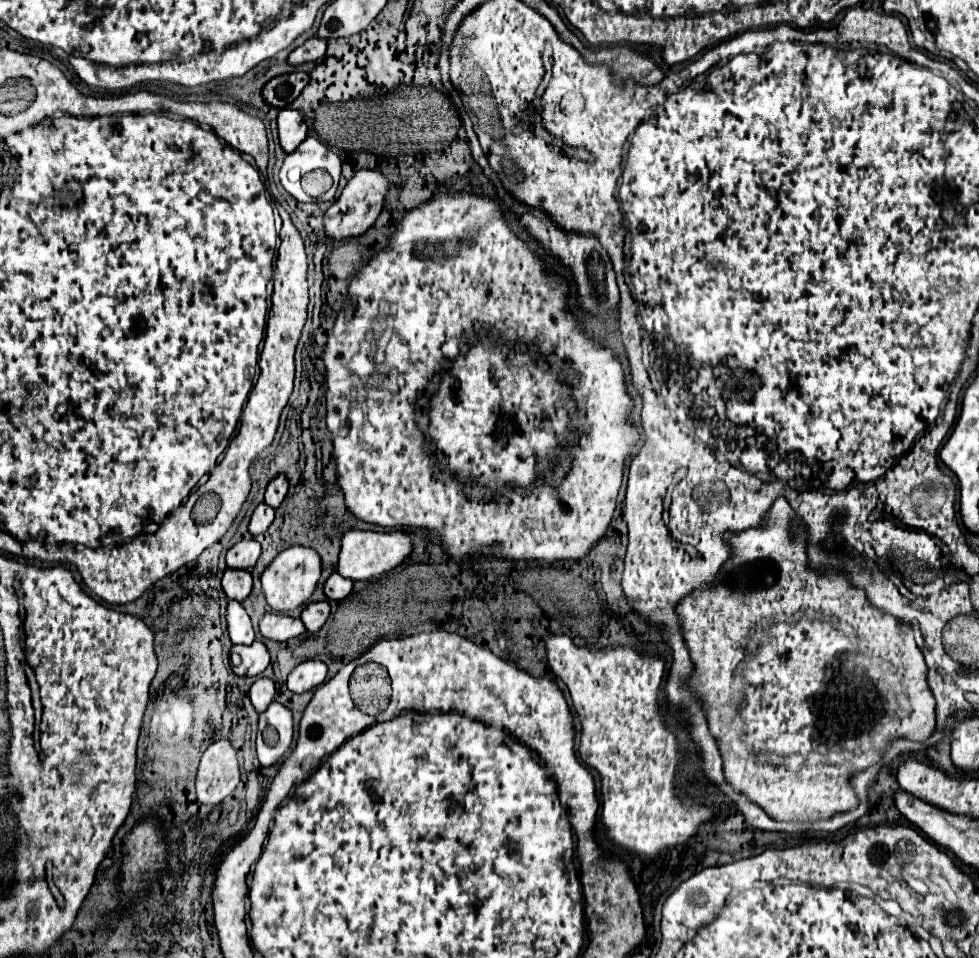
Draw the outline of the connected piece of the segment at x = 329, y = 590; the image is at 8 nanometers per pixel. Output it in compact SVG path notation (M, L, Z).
M333 572L333 574L327 578L323 590L325 590L325 596L327 596L329 600L343 600L343 598L347 598L347 596L351 594L353 582L351 582L349 578L341 578L337 572Z

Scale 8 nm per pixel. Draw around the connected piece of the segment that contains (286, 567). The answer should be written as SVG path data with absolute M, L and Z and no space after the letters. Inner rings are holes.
M291 546L287 550L279 552L279 556L261 574L261 586L263 586L265 600L277 612L295 610L303 604L307 604L309 596L313 594L313 590L317 586L319 576L321 576L319 554L311 548L305 548L305 546Z

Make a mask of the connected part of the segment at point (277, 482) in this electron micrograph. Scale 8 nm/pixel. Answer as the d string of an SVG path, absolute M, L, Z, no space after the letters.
M277 474L269 484L267 484L267 490L265 490L265 504L269 504L271 508L279 508L279 504L283 502L285 494L287 494L287 476L285 474Z

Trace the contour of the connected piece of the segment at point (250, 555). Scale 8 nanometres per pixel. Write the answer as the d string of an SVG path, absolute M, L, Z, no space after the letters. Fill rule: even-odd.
M241 540L227 552L227 566L229 568L251 568L261 554L261 546L257 540Z

